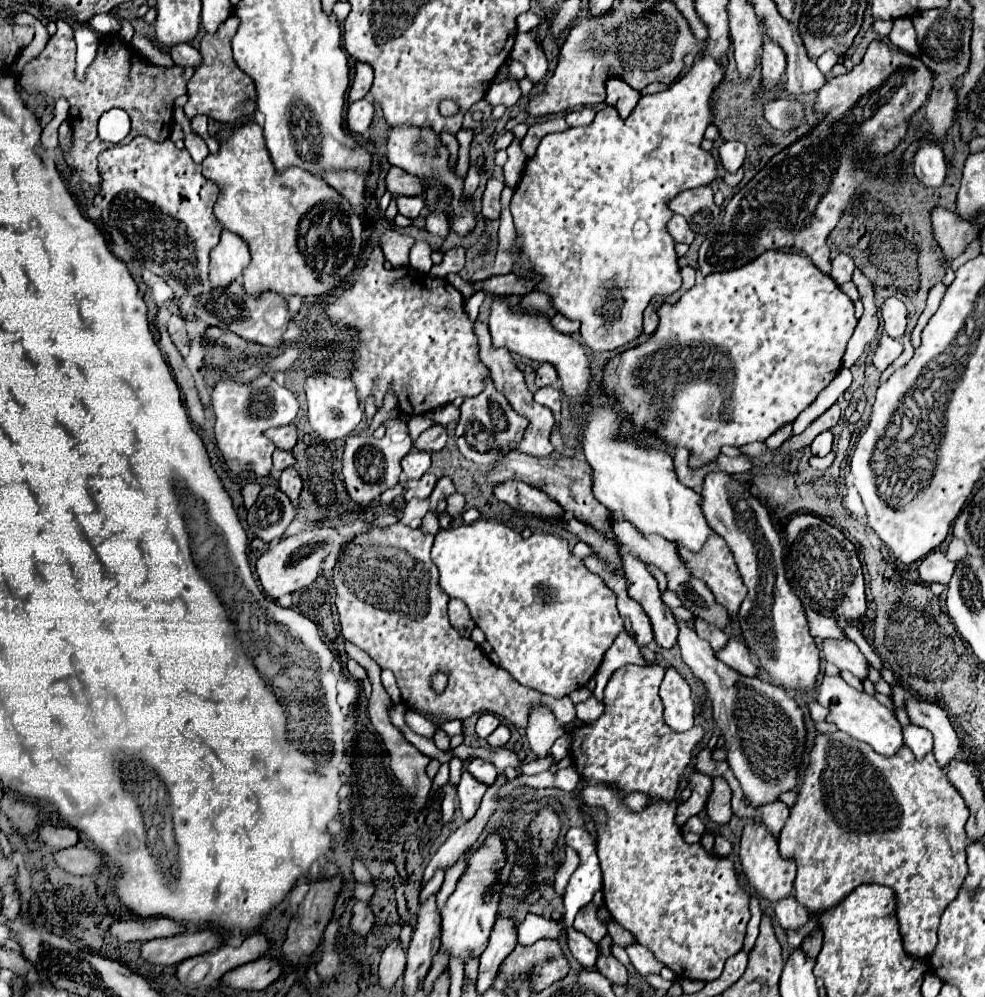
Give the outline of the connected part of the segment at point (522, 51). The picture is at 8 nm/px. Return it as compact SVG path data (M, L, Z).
M535 33L517 35L513 51L511 51L511 59L517 59L525 65L527 77L533 83L541 81L547 73L547 59L545 59L545 53L541 49L541 41L537 39Z

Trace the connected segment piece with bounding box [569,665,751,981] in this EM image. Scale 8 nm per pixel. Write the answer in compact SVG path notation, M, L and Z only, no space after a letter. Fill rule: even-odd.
M627 665L615 671L605 687L603 715L593 723L585 723L569 731L569 757L573 759L573 767L585 781L585 787L581 791L583 801L589 807L601 807L607 813L605 825L595 827L607 911L637 939L637 943L649 947L653 955L675 973L675 977L713 981L721 975L725 961L731 955L739 953L743 947L745 929L751 917L749 895L739 883L735 865L729 859L709 857L705 849L701 849L701 845L685 843L681 827L675 823L677 787L705 731L701 725L693 725L689 731L677 733L665 723L663 703L657 693L663 675L665 669L661 669L659 665ZM629 793L645 793L649 797L649 805L643 811L627 809L623 805L623 799Z

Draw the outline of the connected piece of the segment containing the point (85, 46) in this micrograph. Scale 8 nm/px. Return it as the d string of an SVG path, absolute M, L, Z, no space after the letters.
M69 21L73 25L73 35L75 35L75 43L77 43L77 79L83 81L85 79L85 69L91 65L91 61L97 55L97 47L101 41L101 33L91 31L89 27L83 27L81 23Z

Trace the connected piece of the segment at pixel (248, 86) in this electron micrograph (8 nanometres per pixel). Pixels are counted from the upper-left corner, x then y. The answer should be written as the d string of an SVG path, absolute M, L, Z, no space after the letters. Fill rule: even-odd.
M229 15L221 23L217 33L203 35L201 45L199 45L201 63L195 67L193 77L187 81L189 101L183 107L183 113L187 119L193 119L195 115L207 115L217 121L231 123L235 119L245 119L253 115L255 105L257 105L257 93L255 93L253 79L247 77L239 69L239 65L233 61L233 55L231 55L231 39L233 39L233 33L237 31L237 25L239 25L237 17Z

